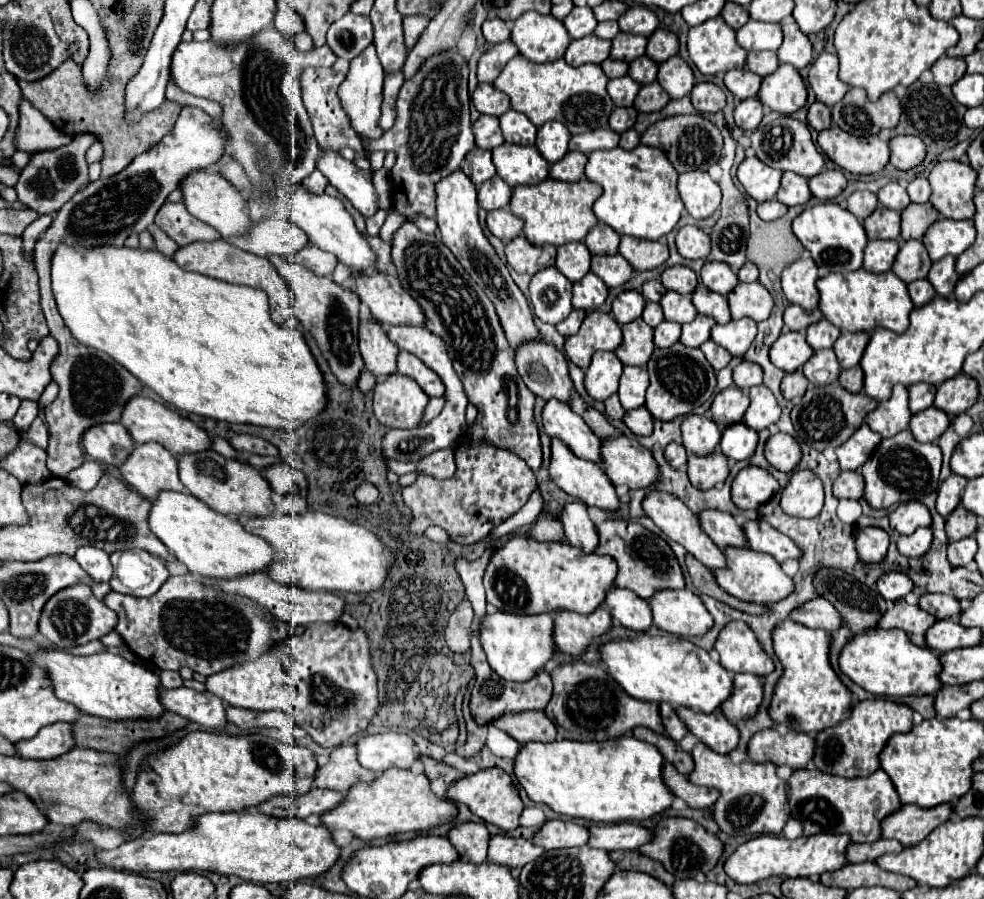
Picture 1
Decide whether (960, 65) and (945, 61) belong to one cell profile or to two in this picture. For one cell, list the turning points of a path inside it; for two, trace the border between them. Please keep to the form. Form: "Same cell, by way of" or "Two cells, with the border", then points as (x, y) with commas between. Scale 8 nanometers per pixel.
Same cell, by way of (953, 63)

